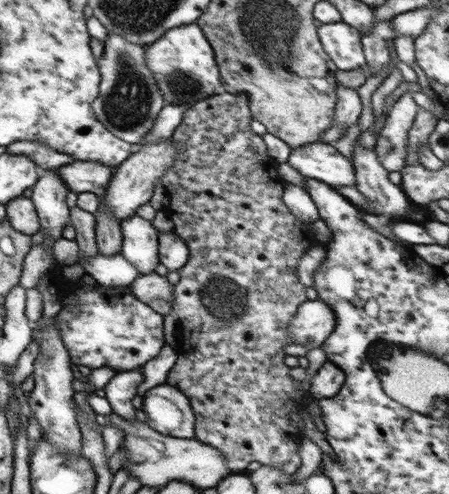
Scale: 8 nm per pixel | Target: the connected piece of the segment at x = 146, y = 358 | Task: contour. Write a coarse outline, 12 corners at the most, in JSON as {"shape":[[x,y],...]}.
{"shape":[[72,283],[54,317],[74,365],[130,371],[165,345],[129,286]]}

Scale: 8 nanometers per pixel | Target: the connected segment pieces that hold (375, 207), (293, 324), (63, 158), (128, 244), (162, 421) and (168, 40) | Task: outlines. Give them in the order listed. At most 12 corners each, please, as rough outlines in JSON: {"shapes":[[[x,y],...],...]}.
{"shapes":[[[353,149],[355,187],[363,211],[405,218],[410,198],[388,179],[376,150]],[[318,299],[300,304],[287,336],[311,351],[325,342],[335,314]],[[18,140],[6,147],[10,155],[25,155],[41,171],[76,159],[33,140]],[[136,213],[121,223],[121,255],[139,274],[159,264],[159,232]],[[162,383],[143,400],[149,428],[195,439],[195,416],[180,389]],[[198,23],[166,31],[145,59],[166,104],[221,91]]]}

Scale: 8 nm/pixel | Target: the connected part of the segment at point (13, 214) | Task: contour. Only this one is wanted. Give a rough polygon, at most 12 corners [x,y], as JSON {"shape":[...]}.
{"shape":[[21,195],[6,204],[5,218],[28,236],[41,230],[31,198]]}

